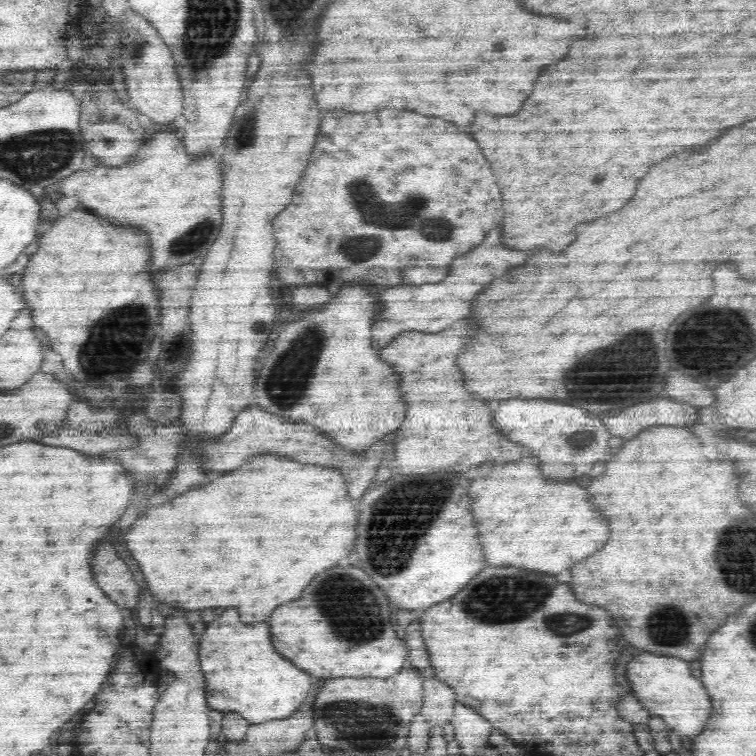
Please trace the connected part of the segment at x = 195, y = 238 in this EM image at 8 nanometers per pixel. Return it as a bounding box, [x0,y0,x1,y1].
[53,132,222,282]

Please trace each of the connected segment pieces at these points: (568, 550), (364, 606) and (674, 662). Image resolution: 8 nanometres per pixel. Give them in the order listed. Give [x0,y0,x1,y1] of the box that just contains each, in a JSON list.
[[464,458,608,574],[270,566,407,681],[624,652,710,736]]

